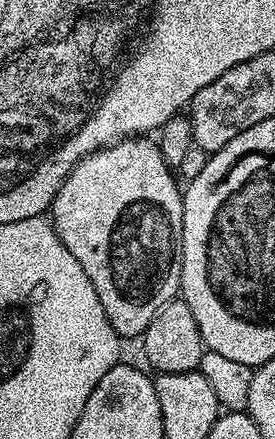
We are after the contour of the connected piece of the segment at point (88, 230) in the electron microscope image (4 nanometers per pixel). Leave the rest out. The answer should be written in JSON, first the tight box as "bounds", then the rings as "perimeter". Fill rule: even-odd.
{"bounds":[50,138,184,338],"perimeter":[[[129,138],[122,140],[118,144],[113,144],[100,149],[98,152],[93,152],[91,156],[87,156],[84,160],[77,162],[72,167],[71,174],[62,182],[62,186],[58,190],[58,194],[54,198],[50,209],[52,227],[55,228],[58,238],[62,238],[66,250],[70,250],[70,254],[74,254],[78,266],[82,266],[82,270],[86,270],[86,278],[90,278],[90,282],[98,294],[98,302],[102,302],[102,310],[106,314],[110,326],[116,332],[117,336],[121,338],[127,338],[127,336],[136,336],[136,338],[143,337],[146,326],[150,326],[154,314],[158,314],[158,310],[162,310],[162,306],[166,306],[166,302],[177,299],[178,293],[180,292],[182,214],[184,213],[182,188],[181,185],[176,185],[177,177],[174,175],[173,169],[169,168],[163,160],[159,143],[152,141],[151,144],[148,140],[151,139]]]}

